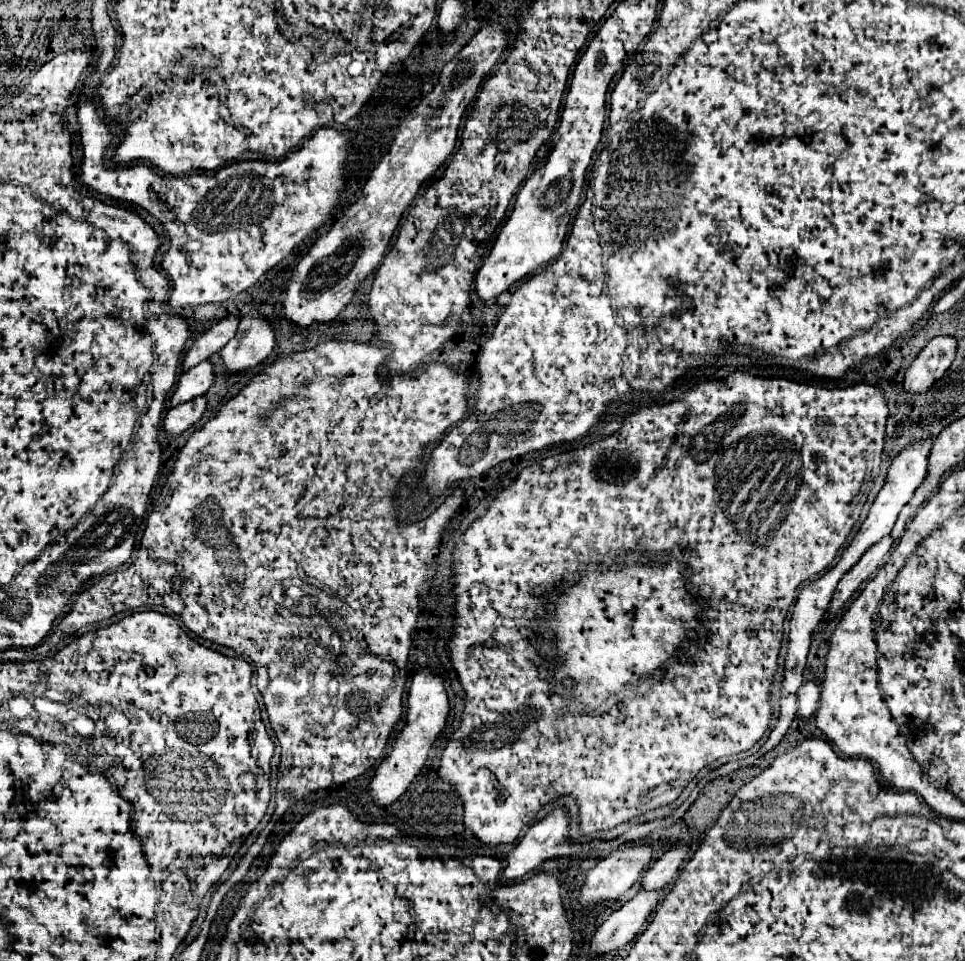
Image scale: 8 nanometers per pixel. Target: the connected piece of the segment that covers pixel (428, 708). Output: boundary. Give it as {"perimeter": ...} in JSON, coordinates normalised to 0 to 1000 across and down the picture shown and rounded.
{"perimeter":[[[434,696],[430,700],[426,717],[424,717],[420,752],[418,752],[416,761],[411,763],[403,786],[393,794],[384,815],[380,817],[382,827],[384,827],[389,838],[393,838],[393,840],[405,838],[422,823],[422,819],[426,817],[426,813],[430,811],[430,806],[436,802],[438,794],[442,792],[445,781],[449,777],[449,771],[453,769],[455,761],[461,757],[463,742],[465,742],[465,727],[463,727],[459,707],[445,696]]]}

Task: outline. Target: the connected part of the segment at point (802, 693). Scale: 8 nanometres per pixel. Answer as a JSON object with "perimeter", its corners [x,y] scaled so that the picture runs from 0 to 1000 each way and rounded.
{"perimeter":[[[836,709],[827,719],[826,744],[830,748],[838,748],[847,738],[847,729],[849,729],[849,713],[845,709]]]}

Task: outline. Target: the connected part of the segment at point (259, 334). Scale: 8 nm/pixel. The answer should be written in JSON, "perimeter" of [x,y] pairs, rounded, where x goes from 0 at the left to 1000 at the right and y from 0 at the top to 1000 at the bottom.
{"perimeter":[[[268,328],[250,332],[244,351],[227,365],[233,388],[254,388],[273,378],[285,361],[285,347],[281,338]]]}

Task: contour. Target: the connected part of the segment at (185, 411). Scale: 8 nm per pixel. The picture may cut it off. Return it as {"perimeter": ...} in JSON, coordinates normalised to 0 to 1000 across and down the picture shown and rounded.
{"perimeter":[[[202,413],[200,417],[194,417],[194,421],[185,421],[175,426],[175,430],[169,436],[169,446],[175,453],[188,453],[194,446],[198,446],[212,430],[212,413]]]}

